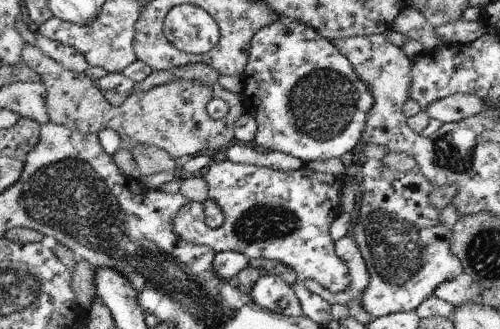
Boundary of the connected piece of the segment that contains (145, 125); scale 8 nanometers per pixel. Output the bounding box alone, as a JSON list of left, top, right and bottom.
[23,44,245,161]

